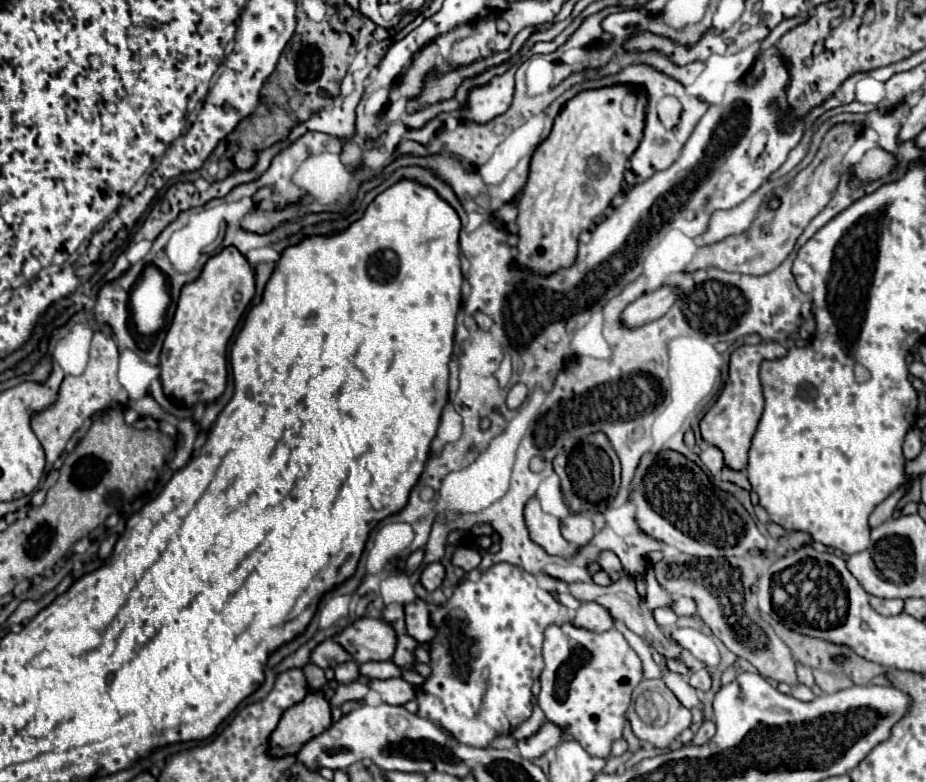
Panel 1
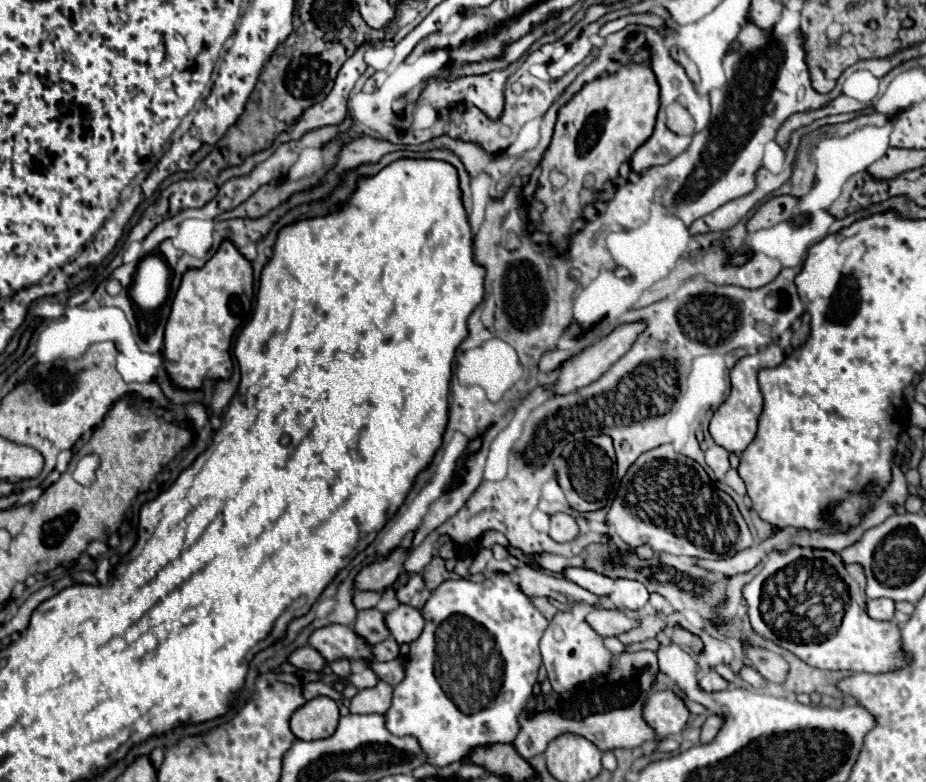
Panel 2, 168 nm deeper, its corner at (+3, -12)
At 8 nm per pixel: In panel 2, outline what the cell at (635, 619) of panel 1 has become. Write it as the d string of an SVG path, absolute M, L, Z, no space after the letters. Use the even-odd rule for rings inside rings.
M520 567L514 569L514 573L520 579L520 589L528 595L528 597L550 597L556 599L560 603L568 603L568 605L598 605L598 597L592 595L590 591L578 587L576 583L568 581L568 579L560 579L560 577L552 577L546 573L540 573L532 567Z

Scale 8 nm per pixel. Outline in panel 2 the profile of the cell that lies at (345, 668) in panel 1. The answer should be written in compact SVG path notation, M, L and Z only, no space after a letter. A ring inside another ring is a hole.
M340 659L340 661L332 661L330 669L334 671L334 675L338 675L340 679L346 679L350 675L350 661Z

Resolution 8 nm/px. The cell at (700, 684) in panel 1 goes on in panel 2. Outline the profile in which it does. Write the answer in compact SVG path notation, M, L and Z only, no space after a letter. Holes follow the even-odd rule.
M708 671L706 675L702 675L698 683L700 683L700 689L704 689L704 691L722 691L728 687L728 683L714 671Z

